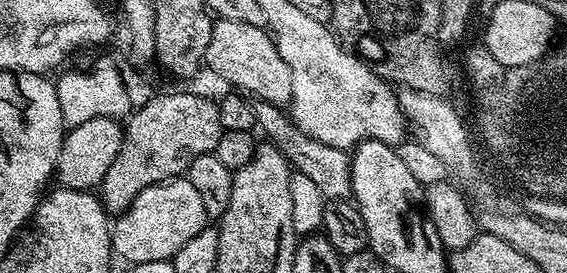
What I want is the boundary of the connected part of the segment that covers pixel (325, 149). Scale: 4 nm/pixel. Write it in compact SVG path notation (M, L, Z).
M251 100L251 109L255 115L255 128L263 131L266 139L287 160L287 163L295 172L305 174L307 178L312 179L313 186L323 195L324 201L346 200L352 195L351 187L351 160L348 149L334 148L328 144L322 144L300 132L294 124L288 113L280 105L270 104L264 100Z

